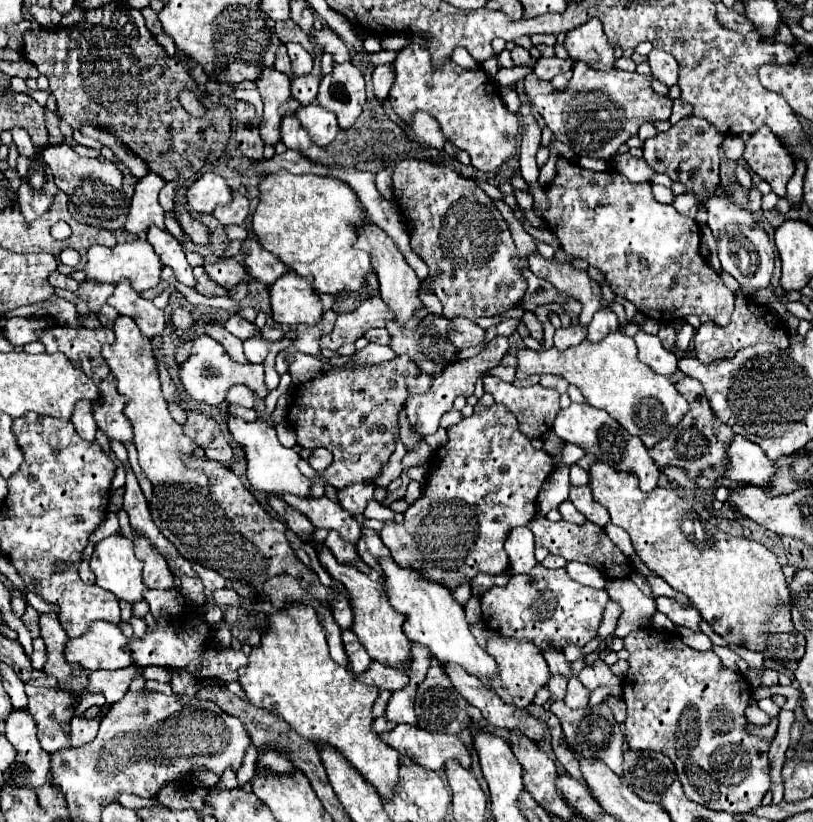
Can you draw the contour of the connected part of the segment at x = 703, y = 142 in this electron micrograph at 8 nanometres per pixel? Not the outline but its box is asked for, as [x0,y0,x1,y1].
[643,117,725,205]

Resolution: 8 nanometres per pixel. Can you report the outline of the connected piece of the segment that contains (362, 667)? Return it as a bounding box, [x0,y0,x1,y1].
[343,629,373,675]

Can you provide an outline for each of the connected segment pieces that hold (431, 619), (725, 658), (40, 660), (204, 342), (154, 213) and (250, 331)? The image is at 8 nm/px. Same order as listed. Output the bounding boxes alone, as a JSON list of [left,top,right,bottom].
[[381,559,497,685],[712,645,748,674],[31,637,47,669],[179,335,267,405],[125,173,165,235],[225,315,262,339]]

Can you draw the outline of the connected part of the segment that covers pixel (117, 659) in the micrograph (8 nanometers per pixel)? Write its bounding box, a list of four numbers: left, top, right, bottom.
[65,621,133,671]

